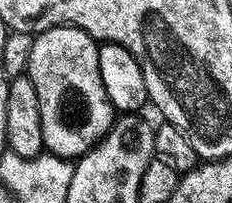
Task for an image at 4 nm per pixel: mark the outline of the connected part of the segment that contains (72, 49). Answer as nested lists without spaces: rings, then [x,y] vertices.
[[[58,25],[34,34],[33,51],[29,51],[29,63],[25,76],[37,87],[37,99],[41,103],[41,127],[43,128],[43,148],[58,157],[78,159],[88,153],[115,122],[117,111],[105,95],[105,83],[101,83],[101,67],[97,67],[99,45],[83,29],[72,25]]]

